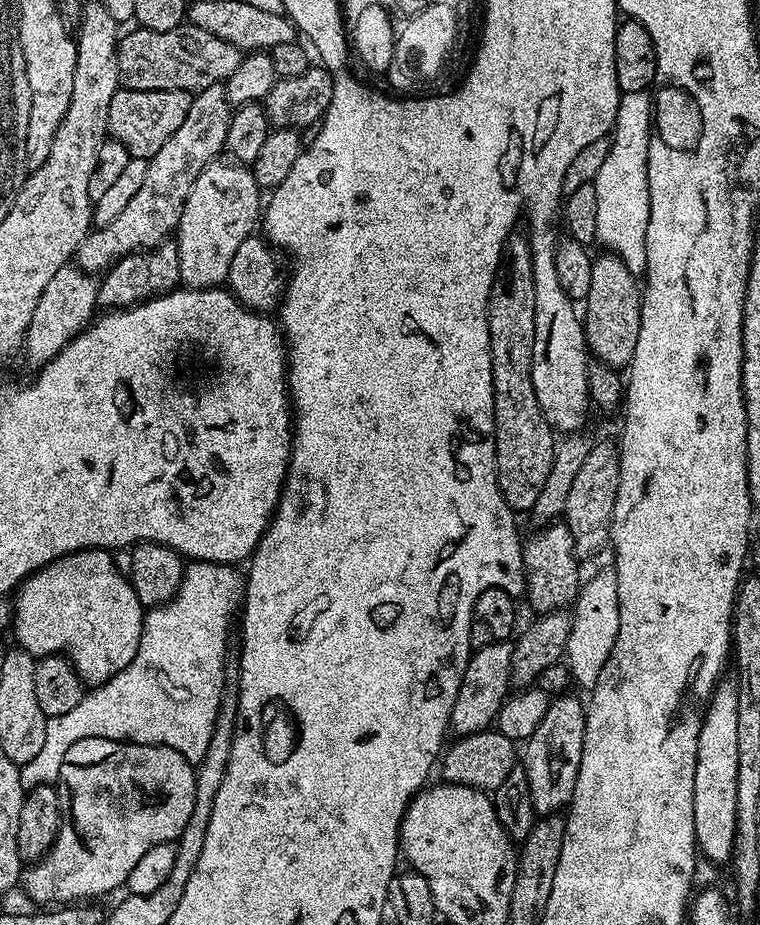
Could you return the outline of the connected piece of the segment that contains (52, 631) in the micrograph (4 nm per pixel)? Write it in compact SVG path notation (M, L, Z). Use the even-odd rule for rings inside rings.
M83 548L80 552L71 552L69 556L62 557L52 564L47 564L45 568L39 568L38 571L27 576L20 587L15 589L14 607L12 610L12 623L10 625L11 635L16 635L15 643L34 657L41 656L58 656L61 655L65 660L72 663L72 669L79 674L80 679L85 685L95 686L104 684L114 674L118 674L122 670L126 670L126 666L130 666L130 662L134 658L134 654L138 654L138 642L142 638L142 630L144 629L144 613L146 611L143 604L140 603L138 594L132 588L132 581L127 575L124 576L118 569L112 565L113 553L107 548Z

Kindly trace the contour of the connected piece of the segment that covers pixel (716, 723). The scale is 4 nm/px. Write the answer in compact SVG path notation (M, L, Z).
M735 685L716 686L696 745L694 828L697 849L715 864L727 863L732 857L737 832L738 698Z

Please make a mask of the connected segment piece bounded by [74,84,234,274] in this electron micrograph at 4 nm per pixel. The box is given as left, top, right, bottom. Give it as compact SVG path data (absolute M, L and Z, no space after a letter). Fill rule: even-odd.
M215 84L195 93L182 126L174 130L166 146L162 146L162 150L148 161L146 179L138 194L130 198L126 210L122 210L114 222L89 231L87 238L78 246L75 263L89 274L100 274L123 256L165 243L180 226L182 206L190 194L190 186L194 186L194 182L198 182L198 174L202 174L202 170L206 170L206 166L225 151L224 143L233 111L234 105L228 101L224 84Z

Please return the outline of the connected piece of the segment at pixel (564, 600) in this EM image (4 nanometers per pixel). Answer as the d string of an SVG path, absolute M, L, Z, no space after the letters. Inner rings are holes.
M552 522L535 530L537 532L522 544L526 600L532 603L536 614L567 609L575 601L582 587L582 575L580 576L580 568L576 565L578 557L575 553L574 538L564 522Z

